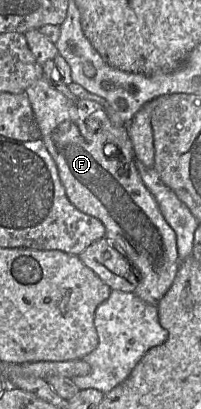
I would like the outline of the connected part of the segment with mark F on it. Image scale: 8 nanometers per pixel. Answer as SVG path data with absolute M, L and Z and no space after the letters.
M44 77L34 82L25 93L40 129L41 140L58 167L69 201L81 212L97 218L104 225L105 237L126 257L137 276L138 284L133 292L144 302L157 305L171 287L181 262L176 234L143 183L135 163L121 157L114 145L106 144L110 139L118 140L118 136L123 135L123 130L112 127L100 111L87 115L76 103L55 90Z

